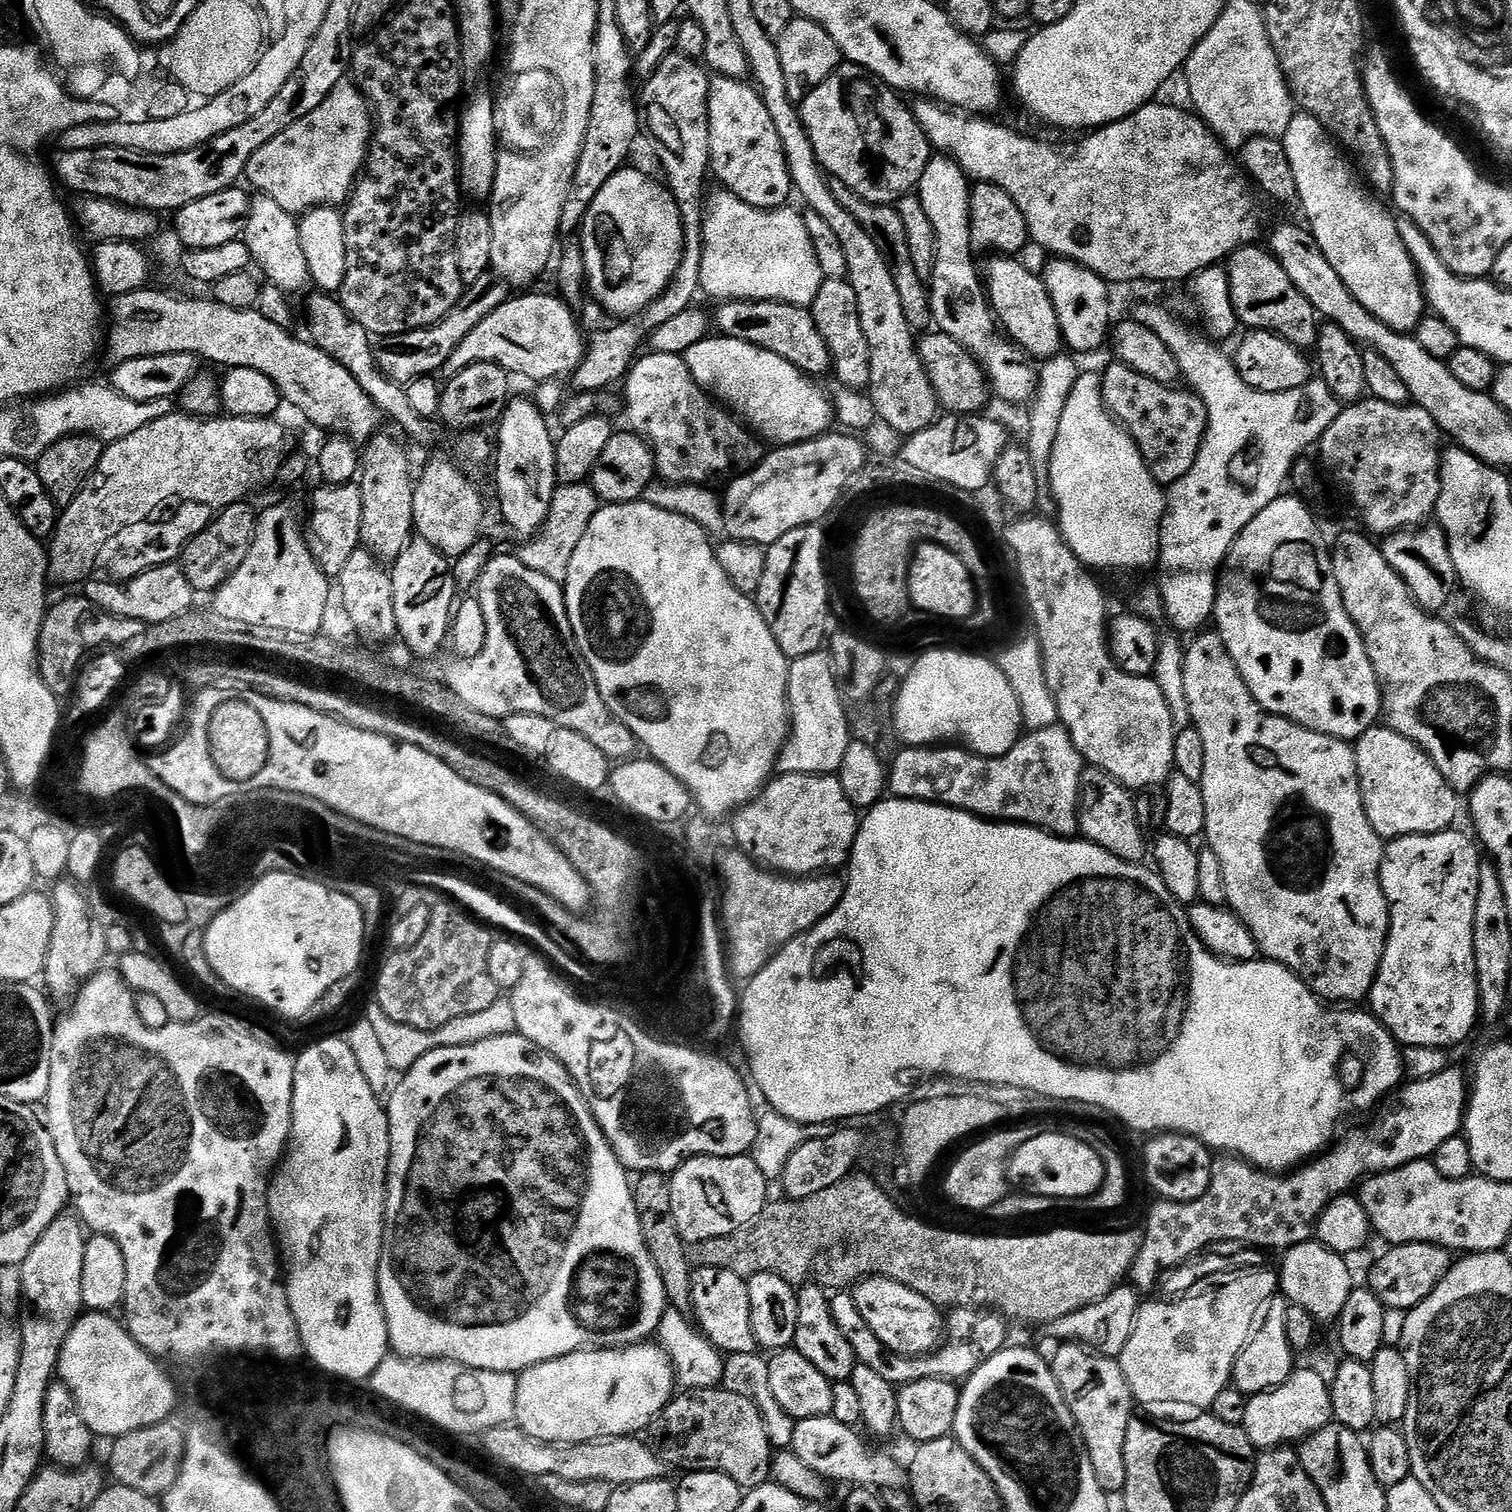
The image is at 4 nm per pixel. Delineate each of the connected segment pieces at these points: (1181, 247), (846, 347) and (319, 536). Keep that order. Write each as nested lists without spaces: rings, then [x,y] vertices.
[[[920,98],[911,105],[914,118],[918,126],[926,134],[926,138],[932,143],[933,149],[939,155],[946,156],[956,163],[972,182],[997,184],[1018,202],[1018,210],[1022,210],[1022,218],[1026,218],[1028,235],[1033,245],[1052,252],[1053,257],[1062,260],[1073,260],[1075,264],[1081,264],[1086,270],[1098,274],[1109,284],[1118,282],[1130,282],[1134,279],[1150,279],[1170,282],[1170,280],[1191,281],[1197,272],[1207,268],[1215,268],[1221,262],[1227,261],[1232,253],[1245,246],[1257,243],[1256,235],[1260,232],[1260,216],[1256,213],[1256,204],[1252,201],[1253,189],[1249,181],[1242,175],[1230,157],[1229,149],[1224,147],[1217,136],[1208,128],[1208,125],[1199,116],[1191,111],[1183,112],[1172,104],[1160,104],[1161,102],[1149,102],[1144,104],[1134,114],[1122,118],[1118,122],[1108,124],[1105,128],[1098,128],[1087,133],[1085,140],[1077,144],[1047,144],[1044,140],[1035,140],[1032,136],[1023,136],[1004,124],[995,124],[995,119],[985,118],[980,114],[963,111],[959,108],[949,108],[938,100]]]
[[[847,279],[825,280],[818,290],[818,298],[810,305],[810,311],[818,334],[826,340],[832,355],[832,372],[836,384],[855,390],[867,389],[870,382],[870,346],[866,346],[866,334],[862,334],[862,322],[858,319],[858,294]]]
[[[359,483],[324,484],[312,492],[312,505],[306,512],[306,535],[308,549],[312,551],[314,562],[330,578],[338,578],[350,554],[361,547],[362,534],[362,490]]]

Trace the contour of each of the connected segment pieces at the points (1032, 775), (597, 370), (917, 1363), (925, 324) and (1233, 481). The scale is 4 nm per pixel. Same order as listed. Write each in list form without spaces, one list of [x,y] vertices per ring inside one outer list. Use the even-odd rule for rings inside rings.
[[[1063,724],[1033,728],[1001,756],[978,756],[963,746],[904,746],[890,761],[887,791],[897,800],[922,800],[943,804],[985,820],[1029,824],[1053,836],[1072,838],[1080,830],[1080,783],[1086,767],[1084,755],[1074,746]]]
[[[673,54],[667,56],[665,60],[660,63],[658,66],[658,70],[654,70],[654,74],[650,77],[647,77],[643,81],[644,89],[639,89],[638,92],[638,107],[640,110],[640,123],[642,125],[643,135],[648,136],[648,140],[652,143],[652,148],[656,151],[656,156],[660,159],[660,164],[664,167],[664,176],[663,179],[666,181],[666,187],[669,192],[671,192],[672,197],[674,198],[674,202],[678,206],[678,214],[682,218],[682,234],[684,235],[684,249],[682,250],[682,258],[678,262],[678,270],[674,270],[674,278],[671,279],[668,284],[666,290],[659,296],[658,299],[655,299],[654,302],[650,304],[648,307],[644,307],[642,311],[638,313],[638,315],[625,317],[621,319],[618,324],[612,328],[608,328],[606,330],[600,330],[592,335],[589,335],[587,346],[585,347],[585,354],[582,363],[575,369],[573,372],[570,382],[574,384],[573,389],[579,392],[598,392],[607,389],[610,385],[616,383],[621,383],[629,369],[635,363],[637,354],[639,353],[638,346],[641,346],[647,341],[648,335],[652,333],[654,330],[658,329],[659,326],[662,326],[667,320],[674,318],[675,315],[682,314],[683,310],[690,308],[695,303],[695,296],[699,295],[700,292],[700,282],[702,278],[702,250],[704,249],[704,209],[706,207],[706,191],[704,192],[704,179],[709,179],[710,176],[710,165],[712,159],[710,158],[710,122],[708,121],[708,95],[710,94],[710,86],[712,85],[712,81],[710,79],[710,72],[707,67],[699,60],[687,60],[682,55]]]
[[[837,1291],[831,1297],[831,1302],[834,1322],[838,1322],[838,1330],[842,1330],[846,1342],[850,1342],[857,1361],[870,1366],[875,1373],[880,1374],[884,1379],[888,1379],[895,1386],[903,1386],[910,1382],[922,1381],[930,1377],[951,1381],[967,1379],[982,1361],[991,1357],[993,1353],[994,1345],[992,1343],[995,1342],[996,1336],[992,1333],[992,1320],[988,1317],[991,1315],[985,1314],[980,1310],[972,1308],[951,1309],[946,1318],[946,1336],[949,1342],[950,1340],[953,1342],[941,1345],[935,1353],[926,1356],[906,1357],[895,1354],[886,1355],[884,1345],[878,1342],[878,1338],[870,1330],[870,1326],[866,1326],[862,1314],[858,1314],[858,1306],[852,1301],[851,1291]],[[975,1331],[980,1336],[969,1340]]]
[[[829,179],[828,185],[838,198],[842,210],[850,210],[854,214],[854,219],[858,221],[858,226],[874,238],[874,246],[882,250],[882,258],[892,265],[894,274],[894,286],[898,286],[898,295],[902,301],[902,310],[906,313],[906,322],[910,322],[913,333],[923,334],[933,327],[932,318],[932,297],[930,295],[929,285],[921,279],[920,275],[914,270],[914,262],[910,262],[910,246],[906,246],[906,229],[902,227],[902,214],[899,207],[891,204],[871,204],[862,199],[846,182],[841,180]]]
[[[1140,303],[1136,305],[1132,311],[1132,318],[1142,326],[1149,327],[1158,338],[1161,339],[1170,352],[1174,354],[1174,358],[1178,361],[1178,370],[1181,377],[1186,381],[1187,387],[1195,392],[1197,396],[1202,398],[1202,402],[1208,407],[1208,429],[1204,435],[1202,446],[1198,450],[1198,458],[1194,462],[1194,466],[1187,472],[1178,482],[1174,482],[1167,489],[1166,503],[1164,505],[1164,520],[1160,524],[1160,558],[1158,561],[1158,569],[1160,568],[1160,600],[1164,603],[1164,616],[1177,628],[1180,632],[1192,632],[1196,634],[1205,627],[1204,624],[1213,619],[1212,611],[1214,610],[1214,602],[1216,601],[1216,582],[1218,573],[1224,566],[1224,560],[1228,556],[1228,551],[1234,546],[1234,542],[1238,538],[1238,534],[1242,534],[1242,530],[1246,530],[1246,526],[1250,526],[1250,522],[1254,522],[1254,518],[1258,514],[1262,514],[1262,510],[1266,510],[1266,506],[1270,506],[1270,502],[1274,502],[1285,491],[1284,483],[1287,482],[1288,476],[1293,475],[1294,469],[1301,459],[1300,456],[1308,447],[1315,445],[1322,438],[1322,434],[1330,426],[1330,422],[1334,422],[1334,418],[1338,418],[1341,402],[1335,394],[1330,390],[1330,386],[1326,386],[1326,382],[1319,378],[1313,378],[1308,383],[1298,386],[1298,390],[1286,390],[1285,392],[1263,392],[1262,390],[1254,390],[1250,386],[1246,386],[1246,382],[1242,382],[1242,378],[1238,374],[1235,366],[1229,367],[1228,372],[1212,372],[1211,364],[1216,364],[1223,358],[1223,347],[1217,346],[1211,339],[1205,335],[1198,336],[1190,327],[1180,322],[1175,316],[1161,303]]]

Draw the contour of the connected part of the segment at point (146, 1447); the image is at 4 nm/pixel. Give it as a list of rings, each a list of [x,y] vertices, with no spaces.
[[[172,1422],[146,1426],[142,1430],[134,1430],[130,1434],[122,1434],[111,1441],[112,1453],[108,1456],[107,1471],[112,1471],[111,1479],[122,1486],[130,1486],[130,1490],[138,1490],[142,1494],[153,1498],[163,1497],[174,1486],[174,1482],[180,1473],[180,1463],[184,1457],[185,1433],[180,1432],[172,1425]]]

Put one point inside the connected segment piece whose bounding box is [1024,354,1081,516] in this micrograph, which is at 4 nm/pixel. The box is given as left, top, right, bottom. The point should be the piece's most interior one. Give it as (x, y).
(1055, 378)

